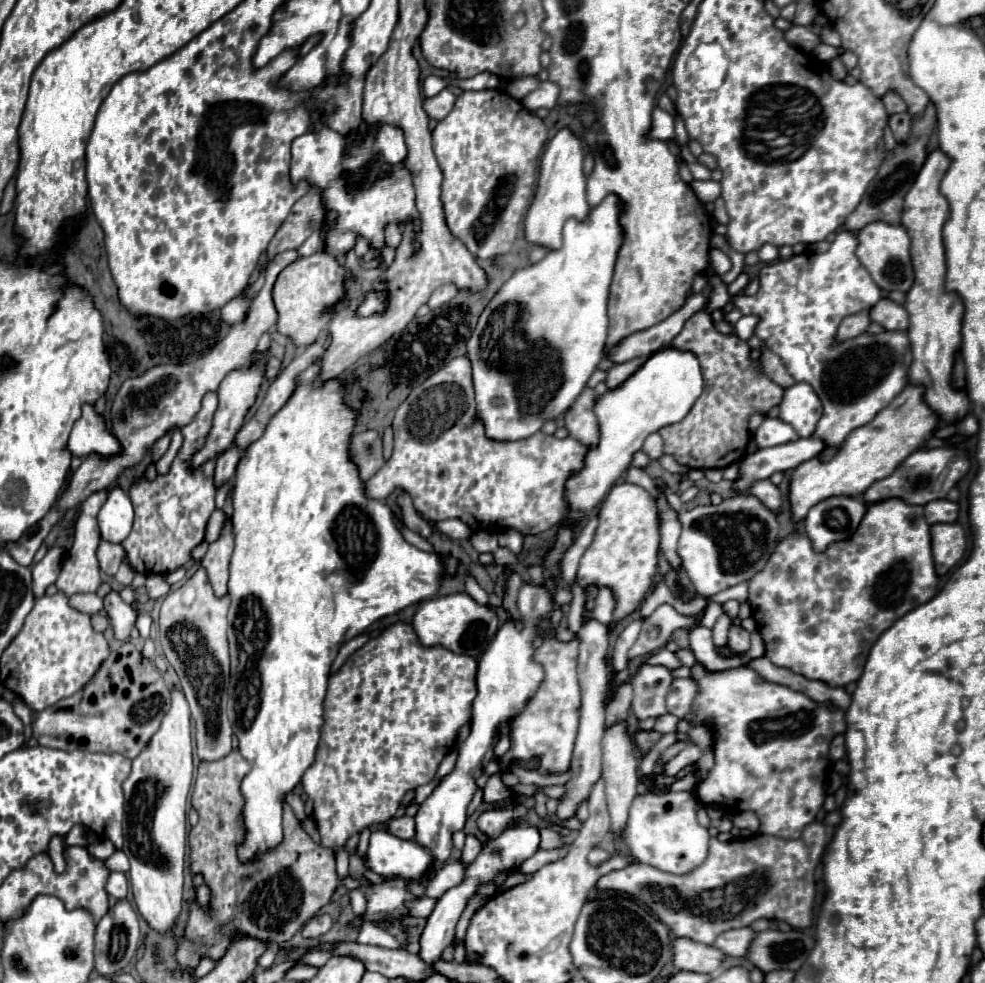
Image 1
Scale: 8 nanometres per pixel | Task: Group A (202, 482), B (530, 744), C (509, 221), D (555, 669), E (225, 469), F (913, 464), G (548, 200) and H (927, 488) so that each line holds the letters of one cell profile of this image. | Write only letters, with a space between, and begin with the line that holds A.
A
B D
C
E
F H
G

